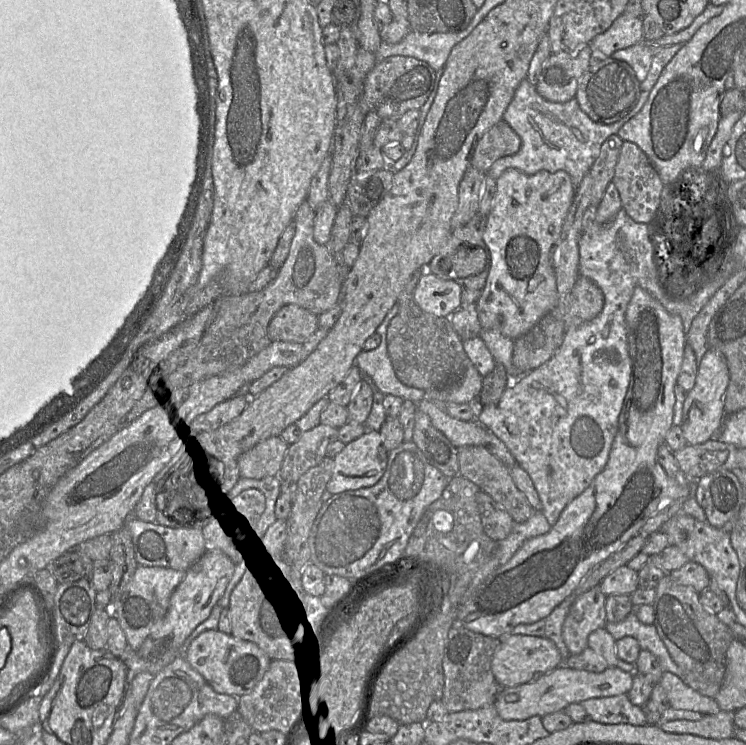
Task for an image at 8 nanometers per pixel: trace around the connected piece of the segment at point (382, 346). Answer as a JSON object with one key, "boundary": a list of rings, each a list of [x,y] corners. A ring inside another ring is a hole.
{"boundary":[[[396,302],[376,329],[376,333],[381,337],[379,346],[370,351],[362,350],[355,358],[355,365],[371,382],[372,387],[374,386],[384,395],[391,394],[417,403],[425,397],[425,391],[407,386],[397,378],[387,350],[387,328],[397,313]]]}

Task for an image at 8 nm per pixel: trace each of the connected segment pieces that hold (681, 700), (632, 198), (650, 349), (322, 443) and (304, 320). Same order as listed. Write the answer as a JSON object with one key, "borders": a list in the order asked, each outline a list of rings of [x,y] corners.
{"borders":[[[[664,672],[660,684],[666,691],[671,707],[675,709],[696,711],[704,715],[715,715],[721,711],[715,698],[702,695],[672,672]]],[[[623,142],[613,183],[618,189],[622,208],[634,221],[651,224],[654,220],[655,223],[659,220],[662,211],[660,203],[664,183],[647,155],[634,142]]],[[[640,286],[634,289],[625,319],[632,372],[618,419],[618,431],[605,468],[587,489],[564,508],[549,532],[525,541],[505,565],[487,574],[478,585],[470,583],[458,605],[454,625],[503,639],[519,624],[532,624],[545,619],[555,607],[575,592],[593,568],[638,535],[641,528],[665,503],[693,494],[697,479],[691,479],[682,473],[679,476],[669,476],[658,461],[658,449],[665,443],[666,435],[673,426],[676,402],[674,387],[681,371],[686,345],[682,319],[667,311]]],[[[322,423],[302,432],[299,440],[289,445],[278,477],[281,481],[296,483],[306,471],[323,460],[328,445],[337,438],[338,428]]],[[[288,304],[272,318],[268,327],[268,336],[271,342],[303,344],[318,328],[316,314],[296,304]]]]}

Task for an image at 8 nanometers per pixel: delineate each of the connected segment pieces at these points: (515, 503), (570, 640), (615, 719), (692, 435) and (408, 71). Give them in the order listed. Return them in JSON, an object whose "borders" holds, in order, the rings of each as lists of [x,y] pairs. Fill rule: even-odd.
{"borders":[[[[486,446],[458,447],[458,462],[459,474],[475,483],[480,490],[502,505],[515,523],[523,523],[535,513],[536,510],[531,506],[525,494],[515,485],[509,468],[492,454]]],[[[600,586],[578,595],[572,603],[562,628],[562,636],[571,655],[580,654],[588,647],[589,635],[606,626],[607,596]]],[[[627,693],[611,697],[591,698],[581,702],[591,720],[603,724],[647,725],[640,706],[632,704]]],[[[709,348],[702,357],[694,387],[686,393],[681,424],[687,444],[701,444],[712,439],[725,419],[724,396],[729,384],[729,370],[724,355]]],[[[390,56],[378,60],[365,78],[360,107],[366,114],[375,111],[382,120],[398,120],[409,110],[421,109],[432,91],[434,79],[435,71],[426,62],[416,58]]]]}

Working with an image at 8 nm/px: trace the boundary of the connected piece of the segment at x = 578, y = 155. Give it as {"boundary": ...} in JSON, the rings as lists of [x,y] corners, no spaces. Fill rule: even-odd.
{"boundary":[[[525,78],[517,87],[503,120],[520,136],[521,148],[513,155],[497,159],[486,174],[497,180],[509,168],[529,175],[541,170],[551,173],[563,170],[570,175],[573,186],[577,188],[590,171],[604,141],[630,119],[624,116],[611,124],[597,123],[581,109],[576,97],[562,103],[549,101],[537,92],[536,85]]]}

